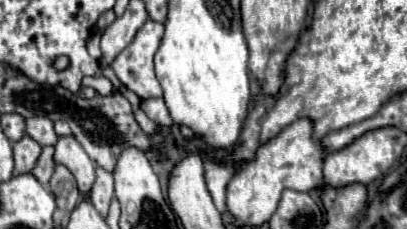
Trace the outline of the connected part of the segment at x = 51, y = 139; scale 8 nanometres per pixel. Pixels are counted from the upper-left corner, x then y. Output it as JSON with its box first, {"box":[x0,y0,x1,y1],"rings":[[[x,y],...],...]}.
{"box":[27,117,59,145],"rings":[[[49,117],[27,119],[27,135],[35,139],[39,145],[55,145],[59,139],[53,129],[53,121],[49,121]]]}

